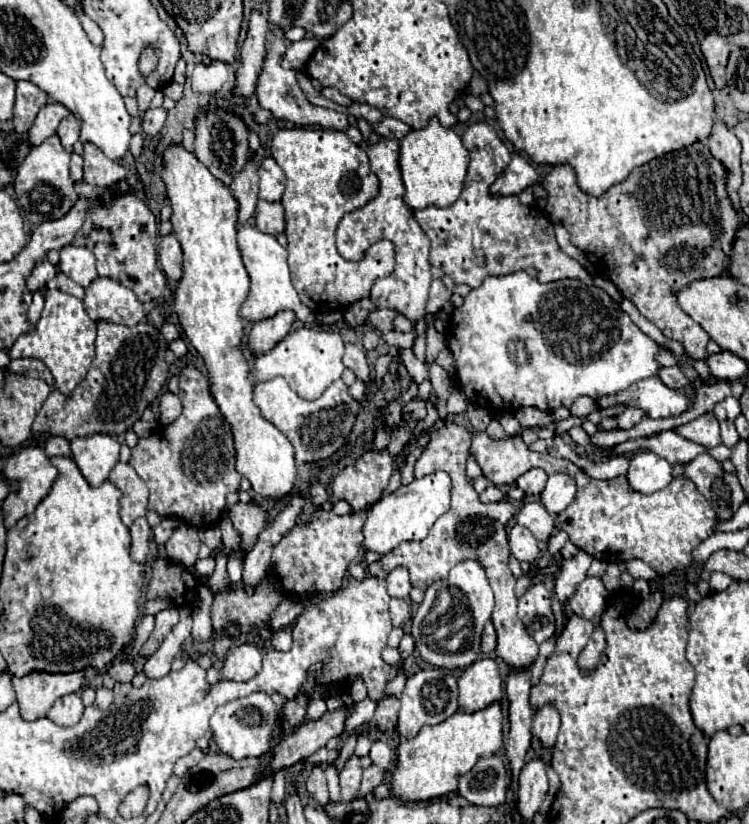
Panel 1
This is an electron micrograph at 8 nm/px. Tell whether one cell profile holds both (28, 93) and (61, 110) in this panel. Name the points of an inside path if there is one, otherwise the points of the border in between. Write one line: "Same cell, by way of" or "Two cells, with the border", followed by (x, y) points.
Two cells, with the border (27, 134), (33, 126), (41, 107), (49, 101)

